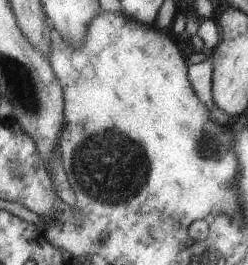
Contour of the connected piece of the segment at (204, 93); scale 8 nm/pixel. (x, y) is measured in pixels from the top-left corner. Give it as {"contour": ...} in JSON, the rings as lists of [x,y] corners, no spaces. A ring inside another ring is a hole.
{"contour":[[[211,56],[203,63],[196,65],[189,64],[188,74],[192,89],[196,96],[211,111],[211,116],[219,124],[228,126],[230,116],[226,113],[221,114],[221,109],[214,105],[213,98],[213,63]]]}

